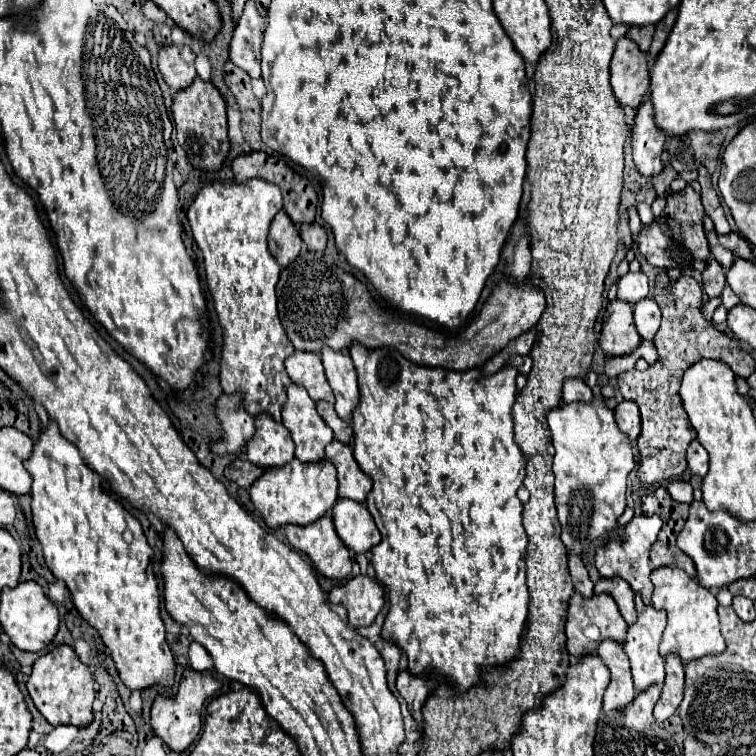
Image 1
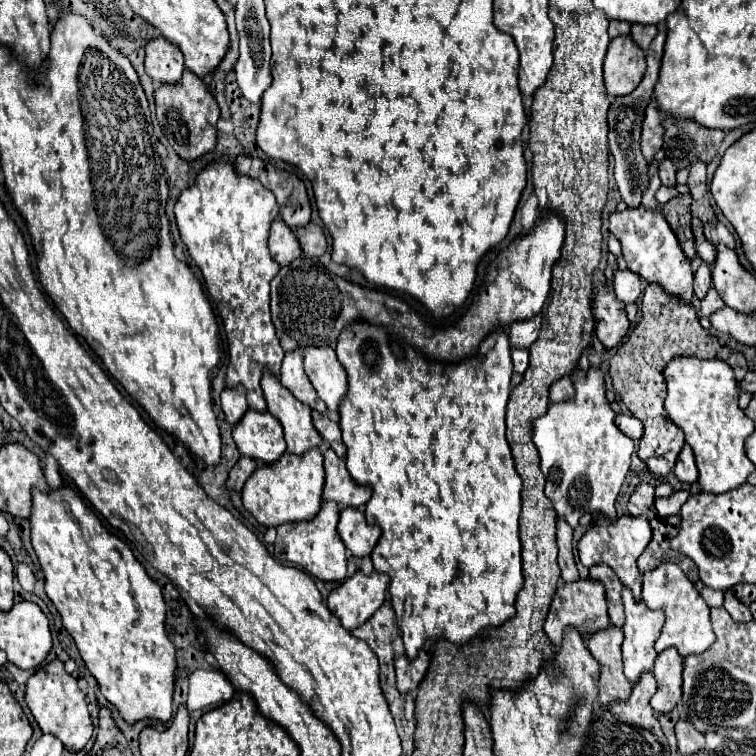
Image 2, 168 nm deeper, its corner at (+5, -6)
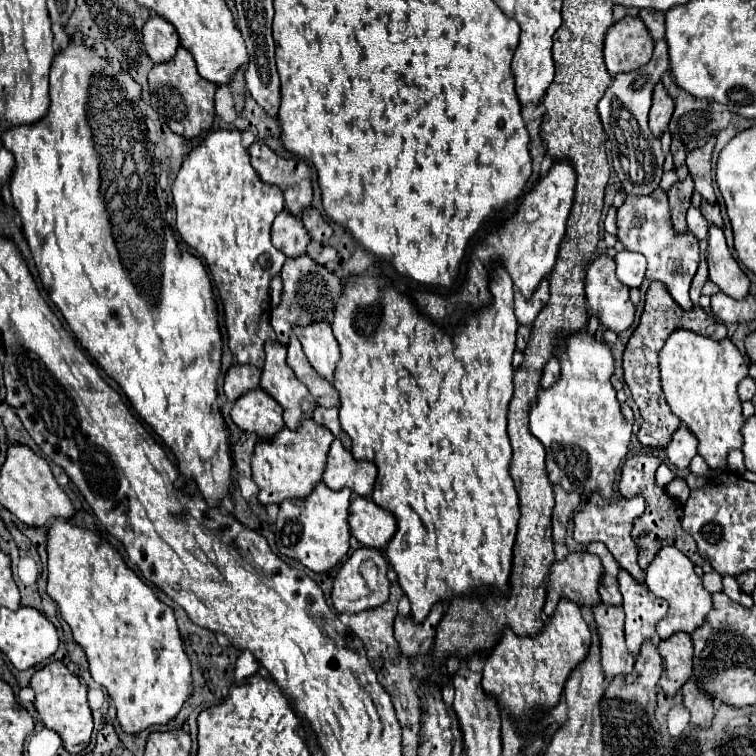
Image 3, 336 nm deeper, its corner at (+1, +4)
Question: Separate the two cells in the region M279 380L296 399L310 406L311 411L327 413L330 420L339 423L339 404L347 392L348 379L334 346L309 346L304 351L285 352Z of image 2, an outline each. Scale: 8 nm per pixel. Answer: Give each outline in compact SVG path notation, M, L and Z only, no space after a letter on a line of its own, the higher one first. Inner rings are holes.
M309 346L301 351L304 371L319 398L326 403L327 416L339 423L339 404L347 392L347 375L335 347Z
M301 351L285 352L279 380L296 399L310 406L311 411L317 410L322 414L327 413L326 403L319 398L314 386L312 386L306 375L306 371L304 371Z

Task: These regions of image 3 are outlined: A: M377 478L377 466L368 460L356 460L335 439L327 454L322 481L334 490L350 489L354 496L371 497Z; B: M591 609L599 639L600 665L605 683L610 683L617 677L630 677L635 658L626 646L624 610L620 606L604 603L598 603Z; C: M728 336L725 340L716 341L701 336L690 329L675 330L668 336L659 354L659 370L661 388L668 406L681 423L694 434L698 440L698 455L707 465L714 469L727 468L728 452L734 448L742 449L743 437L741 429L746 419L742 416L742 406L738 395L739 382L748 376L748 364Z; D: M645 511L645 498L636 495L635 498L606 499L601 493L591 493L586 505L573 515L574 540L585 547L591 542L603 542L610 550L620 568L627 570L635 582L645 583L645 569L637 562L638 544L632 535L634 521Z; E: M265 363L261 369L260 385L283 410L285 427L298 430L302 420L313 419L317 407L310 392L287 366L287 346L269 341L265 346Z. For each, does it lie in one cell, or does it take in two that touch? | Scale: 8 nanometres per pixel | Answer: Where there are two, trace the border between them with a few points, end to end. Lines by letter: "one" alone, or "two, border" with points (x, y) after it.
A: one
B: one
C: one
D: one
E: one

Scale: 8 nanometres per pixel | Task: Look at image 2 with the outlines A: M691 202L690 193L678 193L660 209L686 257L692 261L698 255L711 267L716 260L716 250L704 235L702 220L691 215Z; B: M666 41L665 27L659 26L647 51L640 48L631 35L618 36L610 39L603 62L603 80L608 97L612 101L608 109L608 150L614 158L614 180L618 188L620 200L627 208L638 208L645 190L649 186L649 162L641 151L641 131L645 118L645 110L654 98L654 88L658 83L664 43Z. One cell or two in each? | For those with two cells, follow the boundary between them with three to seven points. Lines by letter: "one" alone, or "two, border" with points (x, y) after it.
A: two, border (691, 215), (690, 228), (694, 249), (697, 254)
B: two, border (645, 51), (646, 67), (640, 81), (631, 91), (615, 96), (612, 99)

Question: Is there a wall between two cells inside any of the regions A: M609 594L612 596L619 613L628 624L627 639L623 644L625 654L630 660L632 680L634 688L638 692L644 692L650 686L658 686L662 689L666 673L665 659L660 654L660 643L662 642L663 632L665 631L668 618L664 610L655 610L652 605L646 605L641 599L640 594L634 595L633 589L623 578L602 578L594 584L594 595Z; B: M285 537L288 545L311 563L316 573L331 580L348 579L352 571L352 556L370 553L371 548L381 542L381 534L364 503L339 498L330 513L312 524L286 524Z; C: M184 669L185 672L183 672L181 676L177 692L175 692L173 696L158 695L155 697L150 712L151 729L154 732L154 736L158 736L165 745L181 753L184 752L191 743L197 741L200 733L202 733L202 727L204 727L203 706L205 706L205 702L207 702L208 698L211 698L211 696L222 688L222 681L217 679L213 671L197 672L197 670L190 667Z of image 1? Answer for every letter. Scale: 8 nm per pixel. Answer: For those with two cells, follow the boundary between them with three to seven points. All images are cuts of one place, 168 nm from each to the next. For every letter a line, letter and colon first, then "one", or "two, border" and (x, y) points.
A: two, border (634, 595), (633, 602), (636, 618), (633, 623), (628, 625)
B: two, border (331, 512), (332, 524), (336, 534), (353, 554)
C: one

